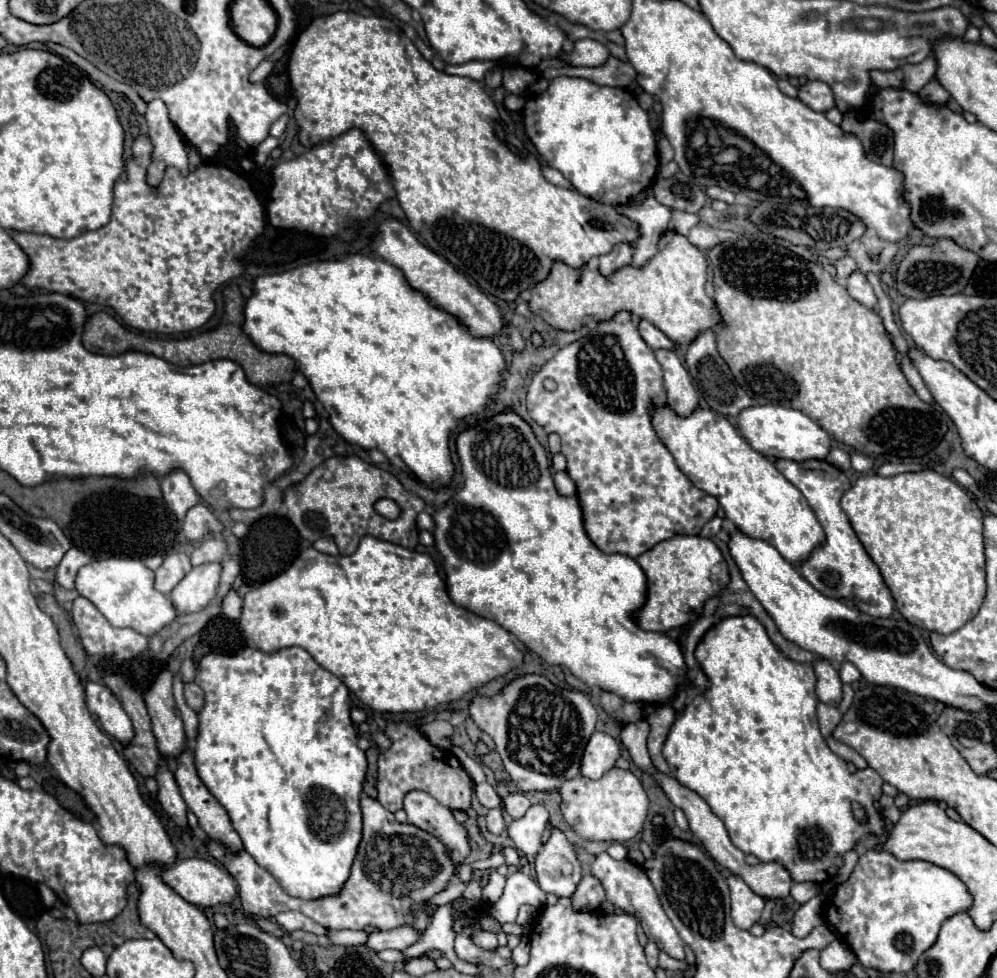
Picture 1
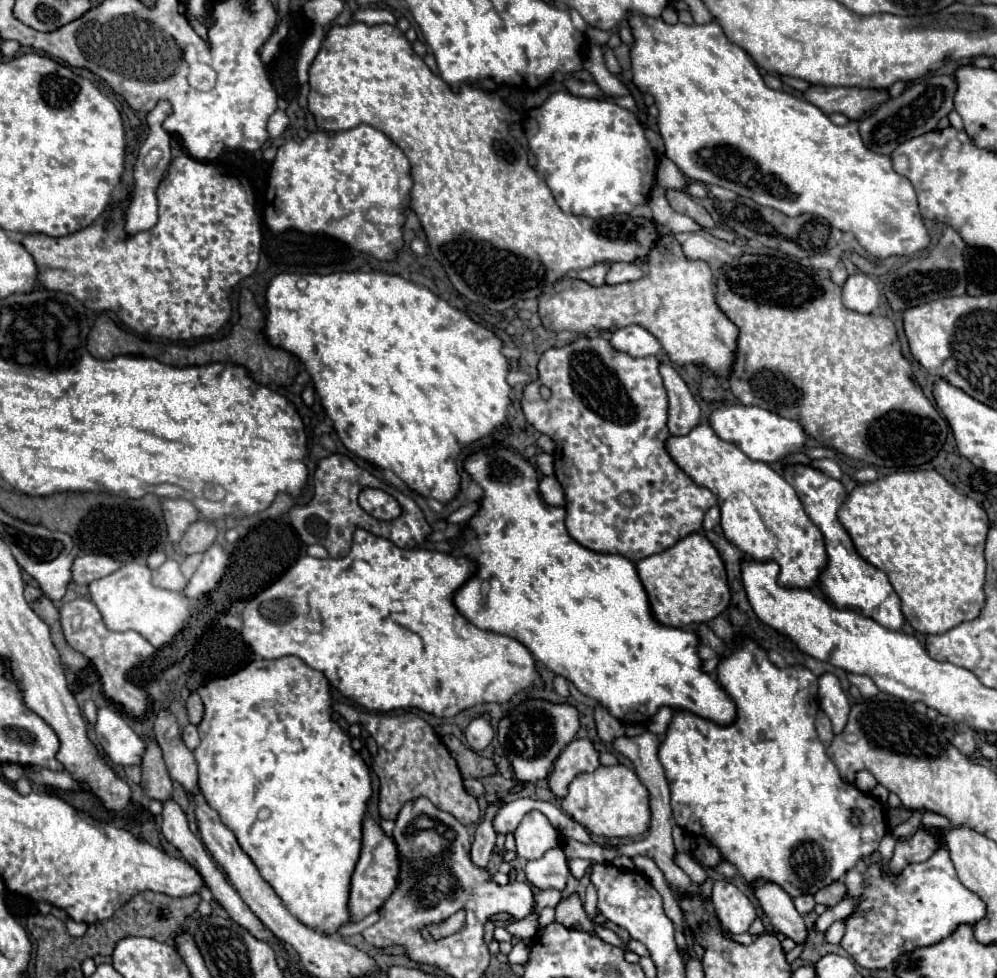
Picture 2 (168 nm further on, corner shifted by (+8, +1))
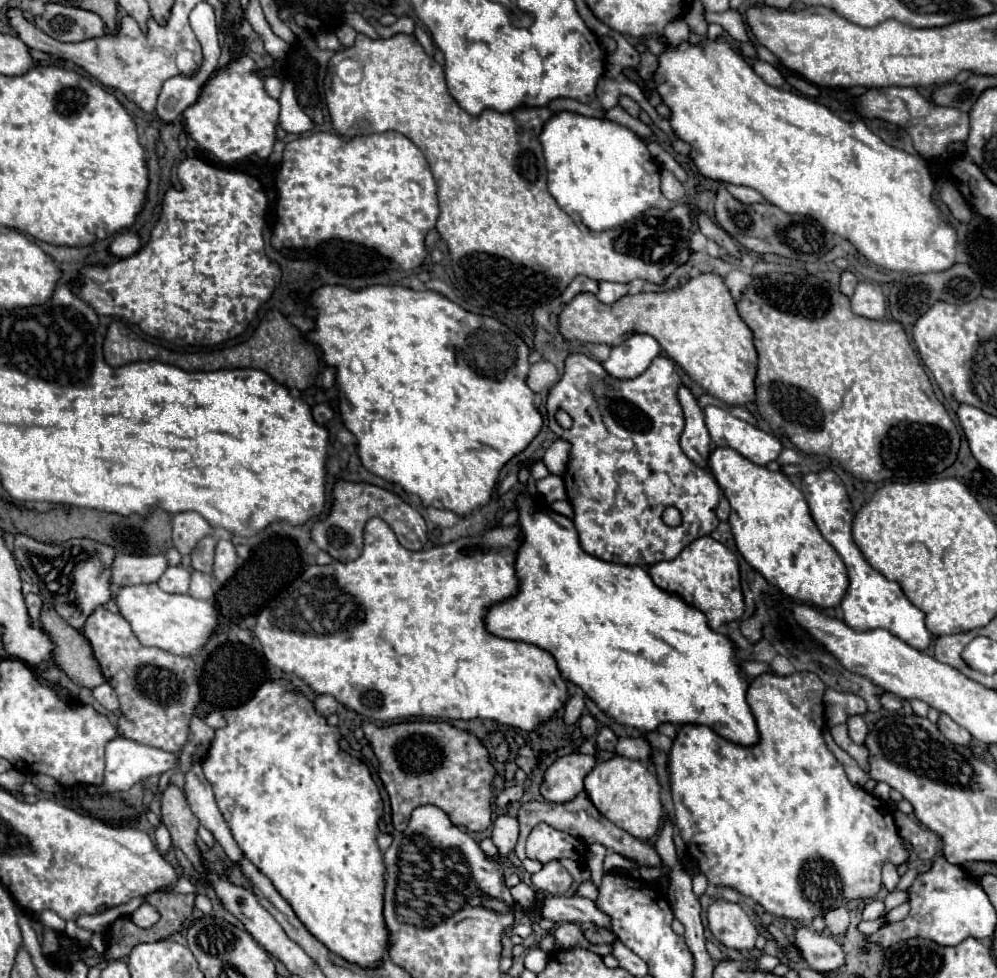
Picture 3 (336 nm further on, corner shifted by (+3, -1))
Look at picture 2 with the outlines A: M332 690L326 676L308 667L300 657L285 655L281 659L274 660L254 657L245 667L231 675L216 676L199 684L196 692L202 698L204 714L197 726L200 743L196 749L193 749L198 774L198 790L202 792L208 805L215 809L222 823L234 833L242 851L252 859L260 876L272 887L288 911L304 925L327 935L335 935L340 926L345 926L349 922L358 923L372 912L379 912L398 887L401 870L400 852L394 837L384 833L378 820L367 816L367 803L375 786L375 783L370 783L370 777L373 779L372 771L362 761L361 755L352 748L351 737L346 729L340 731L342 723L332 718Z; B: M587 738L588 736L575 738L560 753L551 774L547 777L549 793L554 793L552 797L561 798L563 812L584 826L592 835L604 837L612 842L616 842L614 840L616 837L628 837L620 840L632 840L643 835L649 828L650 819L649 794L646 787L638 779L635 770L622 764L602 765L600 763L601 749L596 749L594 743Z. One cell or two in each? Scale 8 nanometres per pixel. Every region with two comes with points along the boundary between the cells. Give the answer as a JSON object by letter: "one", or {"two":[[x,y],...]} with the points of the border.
{"A":{"two":[[366,815],[361,824],[359,856],[350,876],[347,898],[349,921]]},"B":{"two":[[600,763],[592,772],[578,774],[567,785],[566,794],[560,797]]}}

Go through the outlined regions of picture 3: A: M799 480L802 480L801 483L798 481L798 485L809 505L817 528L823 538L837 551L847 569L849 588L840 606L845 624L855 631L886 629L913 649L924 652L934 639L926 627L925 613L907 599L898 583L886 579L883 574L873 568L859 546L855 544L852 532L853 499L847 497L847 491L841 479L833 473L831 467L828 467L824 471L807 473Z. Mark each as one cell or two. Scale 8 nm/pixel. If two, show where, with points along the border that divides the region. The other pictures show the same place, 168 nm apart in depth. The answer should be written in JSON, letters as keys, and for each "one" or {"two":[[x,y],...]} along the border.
{"A":"one"}

